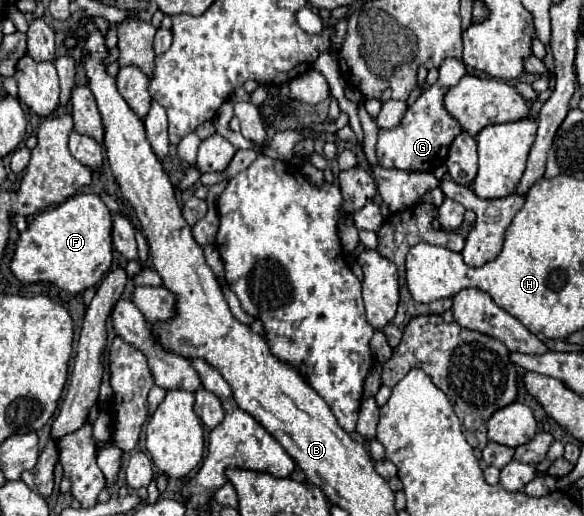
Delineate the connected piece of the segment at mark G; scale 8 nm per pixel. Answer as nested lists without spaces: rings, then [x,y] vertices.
[[[449,57],[443,61],[443,65],[439,67],[437,83],[433,87],[429,87],[425,93],[421,93],[421,97],[407,109],[401,123],[395,129],[379,131],[377,159],[379,159],[381,167],[389,167],[389,169],[395,167],[395,169],[405,169],[405,171],[435,171],[437,167],[441,167],[445,163],[449,145],[463,129],[459,127],[459,121],[453,119],[445,111],[443,95],[449,91],[449,87],[459,83],[459,79],[467,73],[469,71],[461,59]]]

